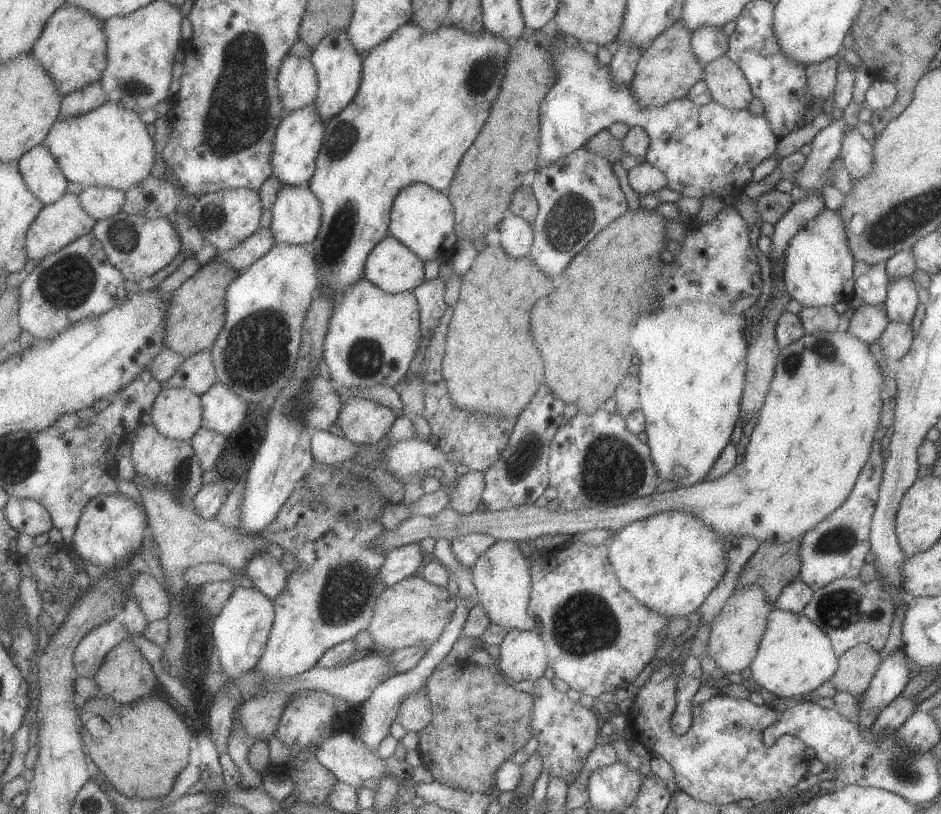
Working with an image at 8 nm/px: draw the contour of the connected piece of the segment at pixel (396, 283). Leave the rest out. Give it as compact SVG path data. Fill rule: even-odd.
M390 235L369 257L366 278L388 293L415 292L428 280L426 262Z

